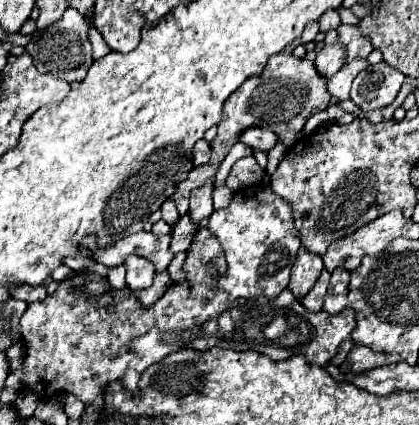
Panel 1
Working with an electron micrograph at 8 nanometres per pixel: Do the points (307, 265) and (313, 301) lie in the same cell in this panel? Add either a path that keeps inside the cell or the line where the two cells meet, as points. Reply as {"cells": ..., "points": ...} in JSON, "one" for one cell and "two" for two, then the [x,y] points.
{"cells":"two","points":[[301,300],[306,295],[308,295],[308,293],[312,290],[312,287],[314,287],[316,281],[319,279],[321,270],[324,268]]}

